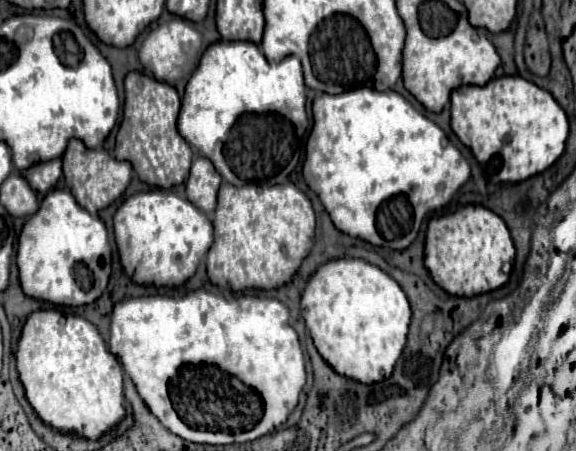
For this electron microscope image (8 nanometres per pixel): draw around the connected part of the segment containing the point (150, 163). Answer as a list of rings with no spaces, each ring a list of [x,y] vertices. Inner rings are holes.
[[[130,72],[124,80],[126,100],[124,118],[116,136],[116,158],[134,166],[138,178],[150,186],[174,188],[184,184],[190,172],[192,150],[178,134],[176,120],[180,112],[180,96],[174,86],[158,82],[142,72]]]

